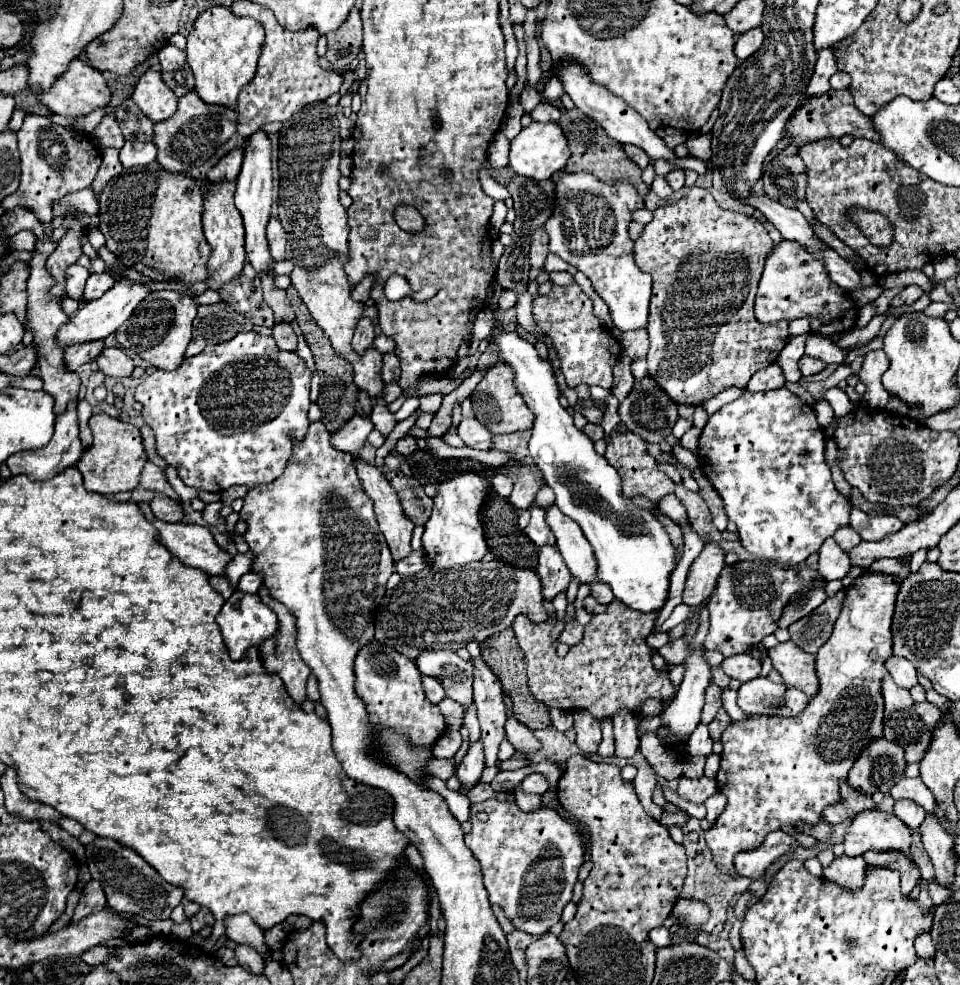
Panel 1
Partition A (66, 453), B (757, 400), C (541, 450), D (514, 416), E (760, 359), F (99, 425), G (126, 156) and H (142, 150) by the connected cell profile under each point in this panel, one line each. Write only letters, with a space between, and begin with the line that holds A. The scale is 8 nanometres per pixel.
A
B
C
D
E
F
G H

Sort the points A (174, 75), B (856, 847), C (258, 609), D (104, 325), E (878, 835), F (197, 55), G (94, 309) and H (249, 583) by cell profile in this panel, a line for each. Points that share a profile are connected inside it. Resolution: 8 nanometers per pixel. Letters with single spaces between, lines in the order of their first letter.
A
B E
C
D G
F
H

